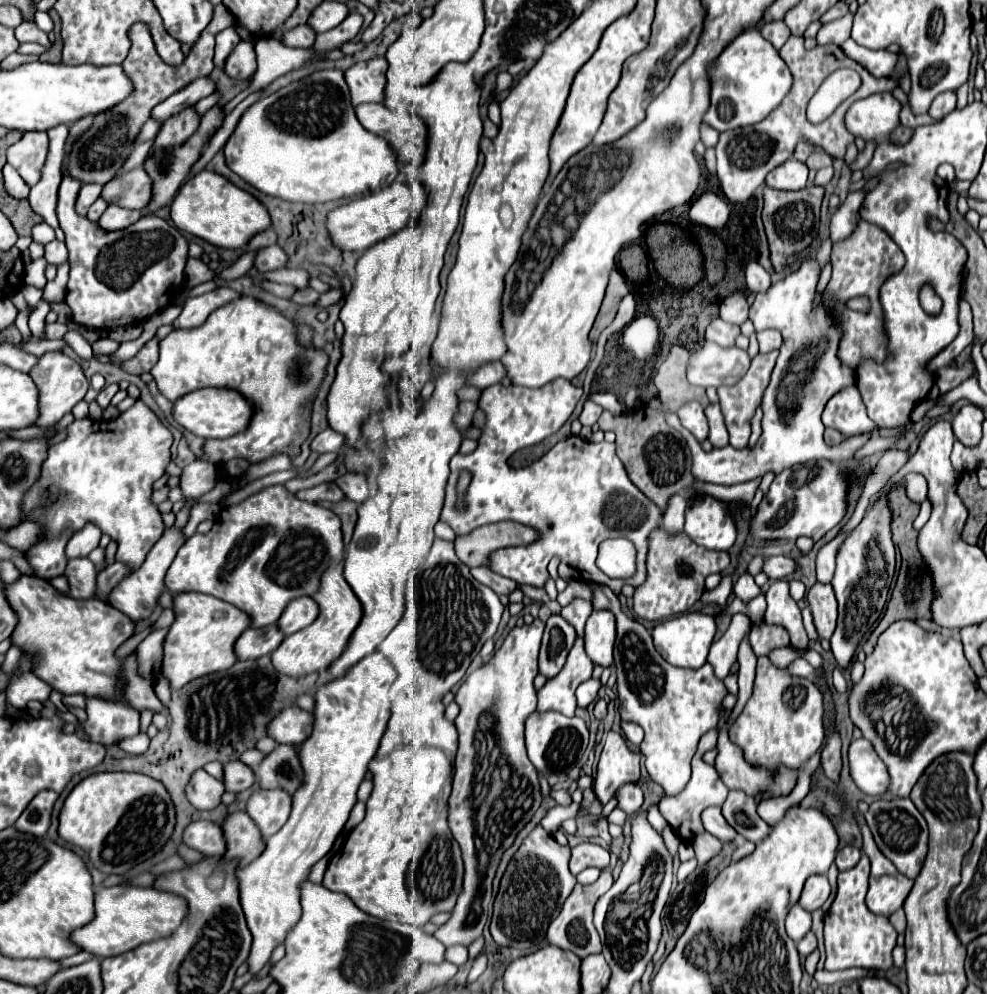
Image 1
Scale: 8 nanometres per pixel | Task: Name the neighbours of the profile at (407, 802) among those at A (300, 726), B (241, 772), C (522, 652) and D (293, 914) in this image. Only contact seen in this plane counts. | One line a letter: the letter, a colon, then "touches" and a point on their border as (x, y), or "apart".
A: apart
B: apart
C: touches (447, 816)
D: touches (377, 748)

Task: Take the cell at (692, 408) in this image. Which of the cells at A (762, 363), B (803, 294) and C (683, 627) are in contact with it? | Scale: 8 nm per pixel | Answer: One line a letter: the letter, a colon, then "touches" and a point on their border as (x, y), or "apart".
A: apart
B: touches (694, 436)
C: apart

